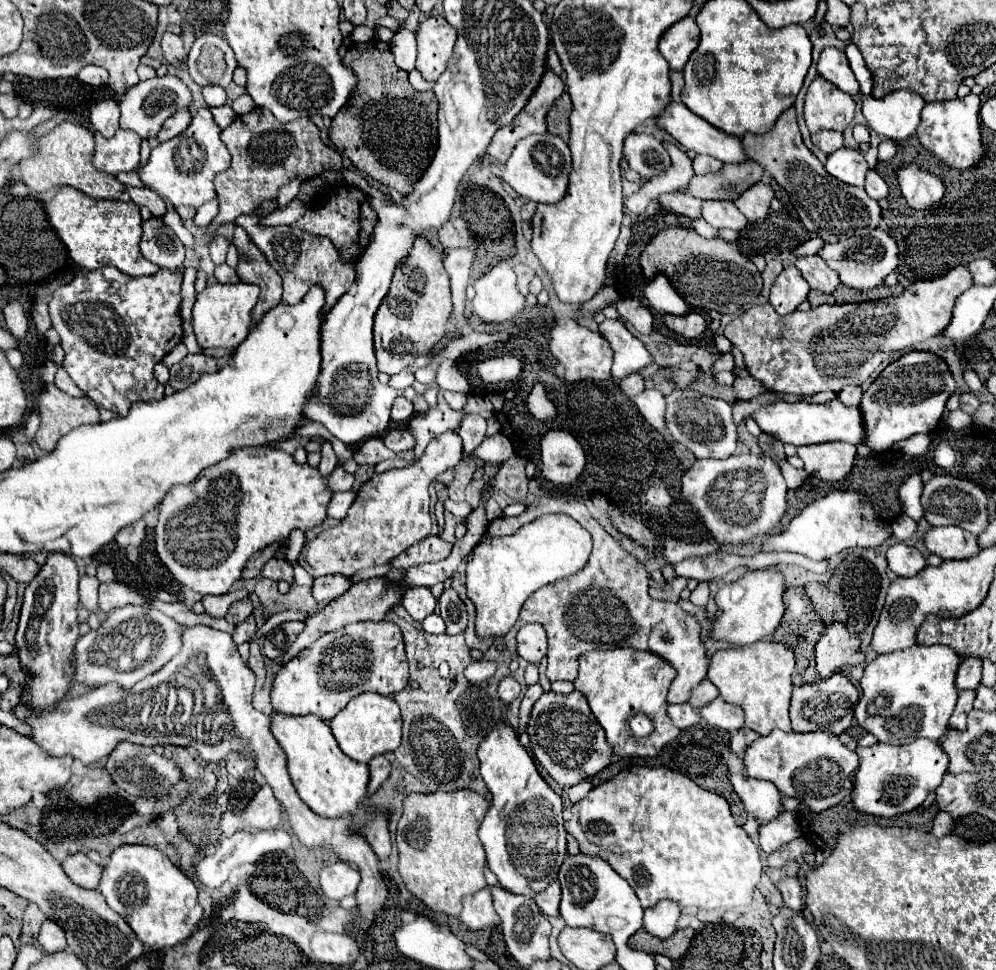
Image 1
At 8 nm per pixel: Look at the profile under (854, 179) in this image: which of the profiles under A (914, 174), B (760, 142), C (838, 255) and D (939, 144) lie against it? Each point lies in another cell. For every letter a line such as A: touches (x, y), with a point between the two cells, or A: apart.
A: apart
B: touches (839, 179)
C: apart
D: apart

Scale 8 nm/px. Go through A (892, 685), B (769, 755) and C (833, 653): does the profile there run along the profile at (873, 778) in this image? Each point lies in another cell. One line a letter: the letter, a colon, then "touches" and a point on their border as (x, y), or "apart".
A: touches (910, 742)
B: touches (858, 761)
C: apart

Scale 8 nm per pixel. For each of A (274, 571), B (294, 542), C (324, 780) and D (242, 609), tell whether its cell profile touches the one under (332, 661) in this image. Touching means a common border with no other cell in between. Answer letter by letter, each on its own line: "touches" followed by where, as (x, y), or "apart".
A: apart
B: apart
C: touches (303, 715)
D: apart

